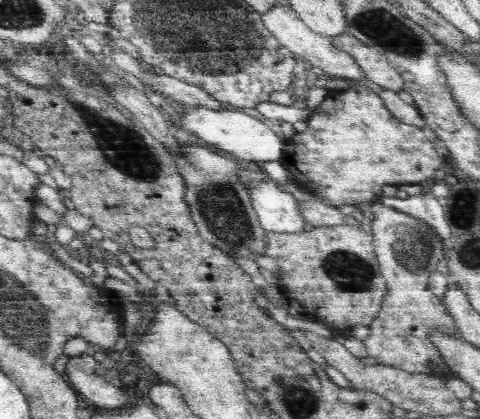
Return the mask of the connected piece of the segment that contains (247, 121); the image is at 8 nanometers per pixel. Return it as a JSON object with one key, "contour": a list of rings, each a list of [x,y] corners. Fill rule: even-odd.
{"contour":[[[187,109],[183,115],[183,125],[197,137],[205,139],[205,143],[225,149],[241,159],[253,162],[280,161],[281,149],[286,141],[277,136],[265,123],[241,113],[241,111],[225,111],[225,109]]]}

